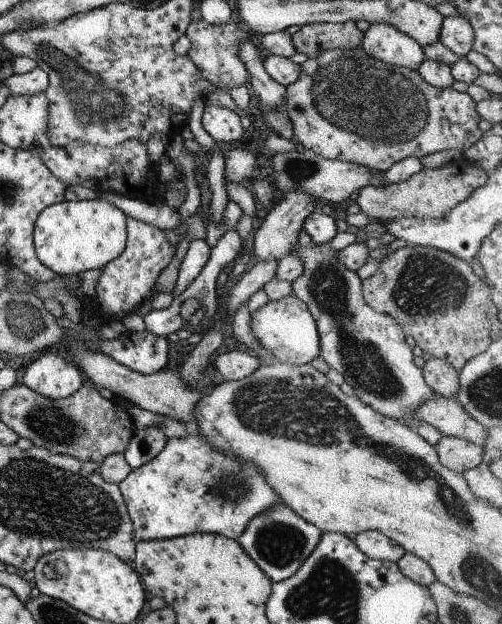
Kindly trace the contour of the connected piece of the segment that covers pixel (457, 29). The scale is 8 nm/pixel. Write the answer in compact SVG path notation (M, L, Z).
M446 16L442 18L439 41L459 58L465 57L472 48L473 30L465 17Z

